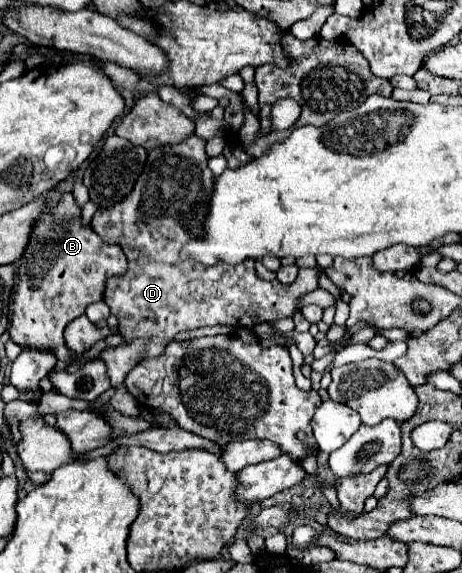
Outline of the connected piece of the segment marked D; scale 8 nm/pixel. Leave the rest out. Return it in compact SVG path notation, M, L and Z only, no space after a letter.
M193 134L179 144L147 150L147 164L135 188L127 198L115 204L115 208L95 212L91 220L93 230L107 240L115 240L129 260L127 274L111 278L105 288L105 302L111 314L117 316L121 336L127 344L107 348L99 354L107 366L111 386L115 388L111 406L125 416L139 416L139 404L125 388L127 372L145 356L159 356L177 332L215 324L241 330L257 322L293 316L299 310L299 296L305 296L319 284L315 268L301 268L297 280L285 286L277 280L259 280L253 260L245 260L237 266L217 262L211 268L203 268L195 262L179 262L179 248L203 234L213 180L207 168L205 140Z

